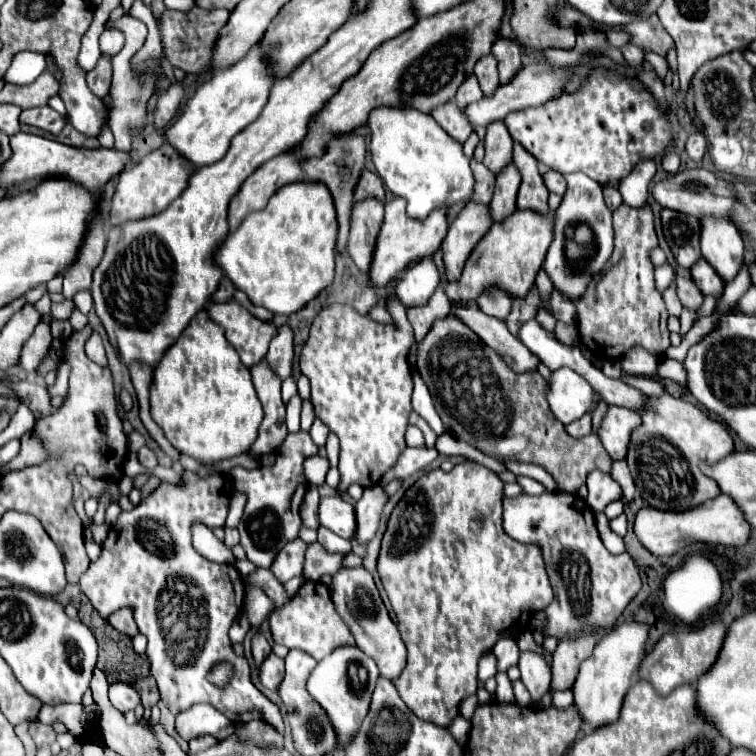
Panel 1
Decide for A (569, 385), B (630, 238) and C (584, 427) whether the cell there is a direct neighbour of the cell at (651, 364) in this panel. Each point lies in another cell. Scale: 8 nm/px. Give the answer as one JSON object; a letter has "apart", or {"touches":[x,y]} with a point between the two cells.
{"A":"apart","B":{"touches":[643,348]},"C":"apart"}

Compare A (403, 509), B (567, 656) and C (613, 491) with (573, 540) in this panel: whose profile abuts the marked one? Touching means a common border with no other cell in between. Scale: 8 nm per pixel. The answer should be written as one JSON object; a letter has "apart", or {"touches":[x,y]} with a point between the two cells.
{"A":{"touches":[529,544]},"B":{"touches":[576,634]},"C":{"touches":[589,506]}}

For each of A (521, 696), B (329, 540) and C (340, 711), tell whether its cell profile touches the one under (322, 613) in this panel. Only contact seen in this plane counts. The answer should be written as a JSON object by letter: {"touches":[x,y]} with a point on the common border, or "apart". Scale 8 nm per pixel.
{"A":"apart","B":"apart","C":{"touches":[334,649]}}

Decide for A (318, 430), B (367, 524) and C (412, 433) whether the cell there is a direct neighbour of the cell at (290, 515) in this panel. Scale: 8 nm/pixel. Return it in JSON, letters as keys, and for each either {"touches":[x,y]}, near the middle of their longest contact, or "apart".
{"A":{"touches":[313,439]},"B":"apart","C":"apart"}

